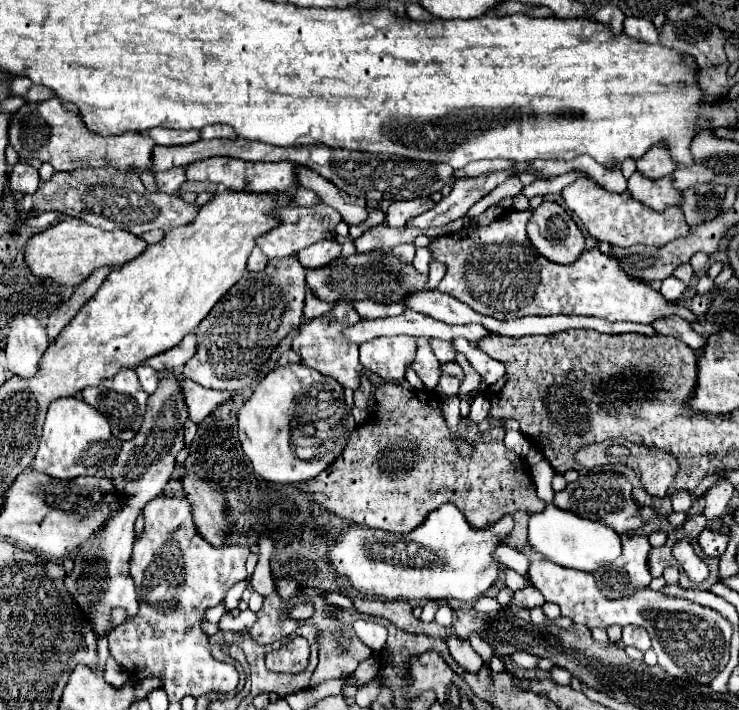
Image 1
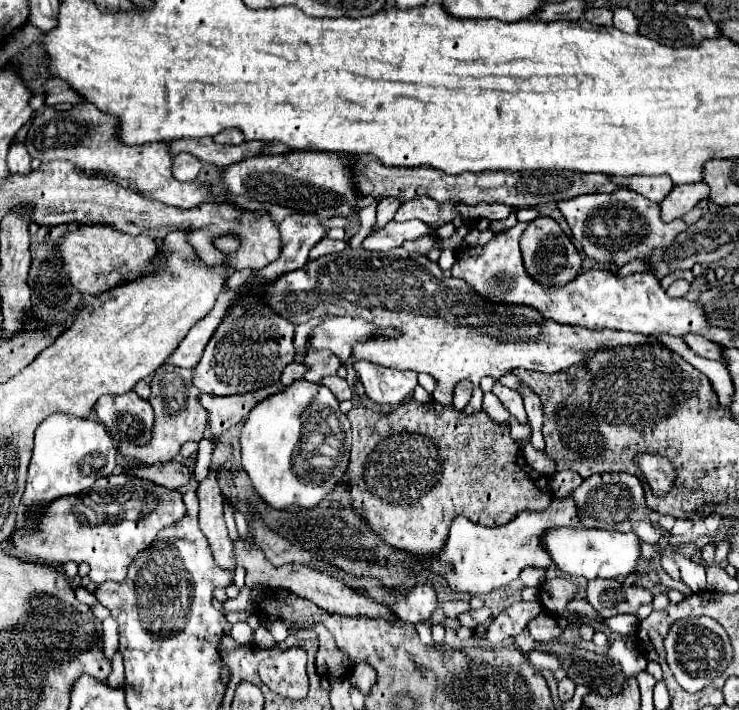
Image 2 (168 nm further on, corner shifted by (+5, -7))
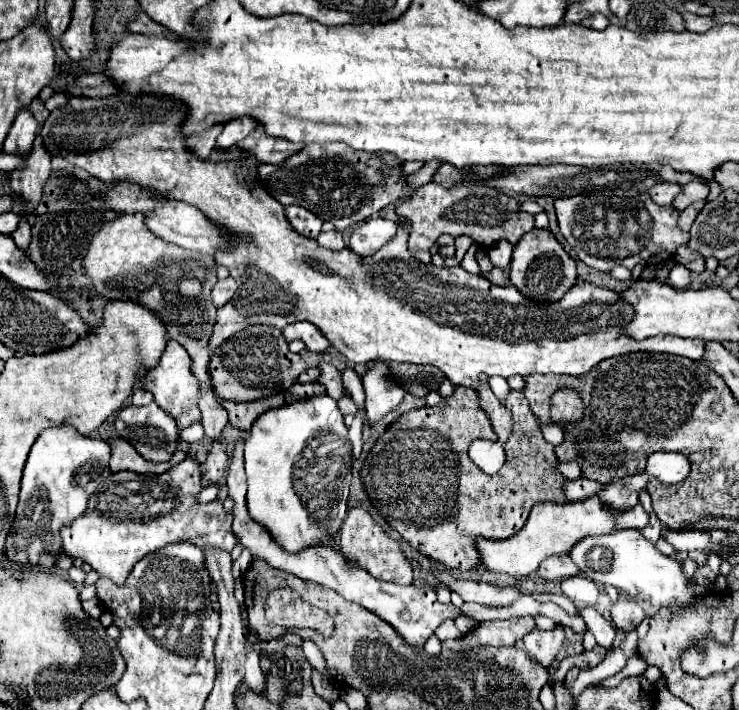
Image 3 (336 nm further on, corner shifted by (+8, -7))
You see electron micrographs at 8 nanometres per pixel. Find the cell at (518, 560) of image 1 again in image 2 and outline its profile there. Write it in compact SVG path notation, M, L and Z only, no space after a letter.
M525 567L519 575L519 579L523 581L525 587L539 587L541 581L545 579L545 571L537 569L537 567Z

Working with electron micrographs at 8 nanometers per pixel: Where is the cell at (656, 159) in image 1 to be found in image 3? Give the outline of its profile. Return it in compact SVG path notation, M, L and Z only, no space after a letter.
M658 181L648 193L650 193L650 197L652 197L654 203L658 203L658 205L670 205L674 201L674 197L680 193L680 185Z

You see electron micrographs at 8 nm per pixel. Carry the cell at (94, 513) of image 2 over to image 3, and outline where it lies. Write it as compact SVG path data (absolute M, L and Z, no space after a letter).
M186 457L182 463L174 465L170 471L160 475L138 475L132 471L118 471L112 473L106 481L98 485L98 491L90 497L86 513L76 519L72 525L62 527L62 541L64 551L70 557L84 559L92 565L92 569L98 575L104 575L112 579L116 585L124 585L124 579L128 577L128 571L144 559L144 555L156 553L158 549L170 545L170 543L192 543L200 549L216 547L222 551L232 551L238 543L236 535L232 535L232 513L224 511L222 503L216 499L208 505L198 503L198 495L202 491L202 467L194 457Z

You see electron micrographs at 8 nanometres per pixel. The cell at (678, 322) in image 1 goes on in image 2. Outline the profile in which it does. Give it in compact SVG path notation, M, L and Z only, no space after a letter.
M683 335L683 341L689 345L689 349L695 353L695 355L701 355L705 359L717 359L717 361L723 361L723 355L721 355L721 347L705 337L699 337L699 335Z

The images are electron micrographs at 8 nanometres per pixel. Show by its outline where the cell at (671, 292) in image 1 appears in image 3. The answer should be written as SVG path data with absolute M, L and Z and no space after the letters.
M676 263L670 269L668 277L670 277L670 285L676 287L676 289L686 289L690 285L690 281L692 281L692 273L684 265L680 265L680 263Z

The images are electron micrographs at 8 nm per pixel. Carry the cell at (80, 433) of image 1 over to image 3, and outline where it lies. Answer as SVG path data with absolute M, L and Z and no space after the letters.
M68 425L40 433L24 467L20 503L6 537L4 555L12 571L50 571L58 563L64 555L60 529L84 515L90 495L110 475L108 461L110 445L102 437L82 437Z

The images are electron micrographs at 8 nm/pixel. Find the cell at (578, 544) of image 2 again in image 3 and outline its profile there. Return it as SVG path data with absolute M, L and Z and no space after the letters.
M620 529L608 535L586 537L570 551L572 561L580 567L582 575L594 583L610 583L620 593L630 593L632 599L650 601L658 607L690 607L706 599L708 595L720 593L716 585L698 585L694 577L686 577L682 563L660 553L638 529Z

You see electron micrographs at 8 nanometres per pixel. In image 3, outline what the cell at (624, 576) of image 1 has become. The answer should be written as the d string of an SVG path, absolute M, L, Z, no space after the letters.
M622 595L612 607L612 623L616 625L616 629L620 629L624 633L634 631L642 623L644 617L646 615L644 615L642 605L626 595Z

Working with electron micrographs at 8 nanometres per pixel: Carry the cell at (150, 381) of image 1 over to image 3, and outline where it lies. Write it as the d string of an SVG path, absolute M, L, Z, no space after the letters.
M136 389L136 391L132 393L132 397L130 397L130 403L132 403L132 405L136 405L136 407L140 407L140 405L148 405L152 399L154 399L154 397L152 397L152 393L150 393L150 391Z

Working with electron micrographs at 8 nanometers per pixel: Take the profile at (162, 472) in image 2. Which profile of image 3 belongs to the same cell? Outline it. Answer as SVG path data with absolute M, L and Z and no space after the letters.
M114 435L108 437L108 443L112 447L112 459L110 459L110 471L116 473L116 471L134 471L134 473L162 473L162 471L168 471L172 465L180 463L186 459L186 451L178 451L178 455L166 465L166 463L152 463L152 461L146 461L128 441L124 439L118 439Z

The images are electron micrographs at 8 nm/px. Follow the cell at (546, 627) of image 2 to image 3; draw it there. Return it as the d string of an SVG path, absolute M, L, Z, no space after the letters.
M556 627L552 631L534 629L522 639L526 653L546 669L550 669L552 663L556 661L556 655L562 649L564 641L566 641L566 635L562 627Z

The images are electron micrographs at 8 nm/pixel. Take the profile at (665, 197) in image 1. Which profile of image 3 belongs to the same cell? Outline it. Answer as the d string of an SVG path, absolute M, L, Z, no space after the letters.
M690 181L682 187L682 191L678 193L678 197L674 199L674 207L676 209L686 209L688 205L692 205L694 201L704 201L710 193L710 187L698 181Z

